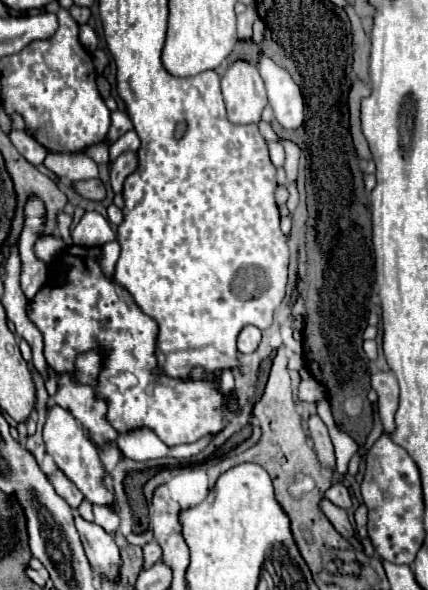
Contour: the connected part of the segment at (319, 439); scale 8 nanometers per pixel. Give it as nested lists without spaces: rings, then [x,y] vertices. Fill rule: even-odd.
[[[318,413],[310,415],[310,419],[308,419],[308,435],[312,437],[314,451],[318,455],[320,465],[334,469],[334,463],[336,463],[336,459],[334,459],[334,447],[332,447],[328,429],[326,429],[324,421],[318,417]]]

